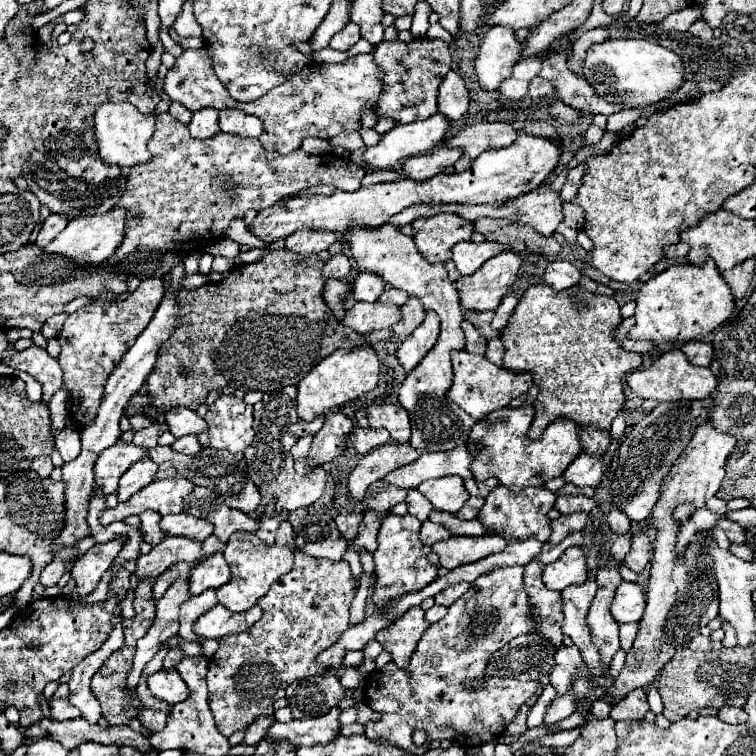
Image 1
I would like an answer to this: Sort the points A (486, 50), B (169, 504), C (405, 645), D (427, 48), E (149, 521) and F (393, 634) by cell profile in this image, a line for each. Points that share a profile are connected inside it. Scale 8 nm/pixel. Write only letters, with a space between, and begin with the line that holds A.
A
B
C F
D
E

